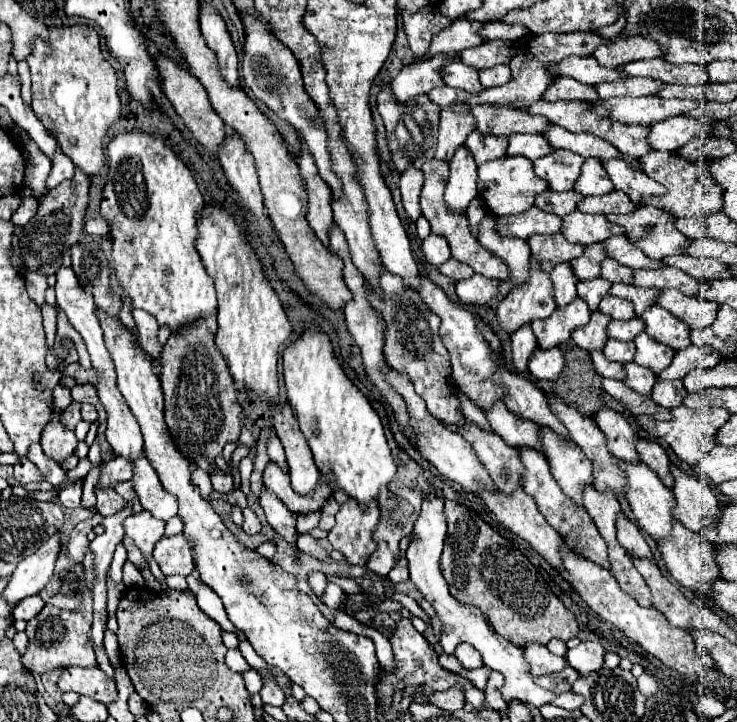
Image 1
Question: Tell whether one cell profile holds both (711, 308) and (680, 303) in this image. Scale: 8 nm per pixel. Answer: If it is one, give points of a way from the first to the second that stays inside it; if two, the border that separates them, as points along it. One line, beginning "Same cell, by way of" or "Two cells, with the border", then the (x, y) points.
Same cell, by way of (696, 308)

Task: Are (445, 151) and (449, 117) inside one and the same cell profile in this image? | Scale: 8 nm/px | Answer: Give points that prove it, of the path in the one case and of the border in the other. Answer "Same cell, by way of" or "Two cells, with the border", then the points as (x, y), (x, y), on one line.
Same cell, by way of (444, 134)

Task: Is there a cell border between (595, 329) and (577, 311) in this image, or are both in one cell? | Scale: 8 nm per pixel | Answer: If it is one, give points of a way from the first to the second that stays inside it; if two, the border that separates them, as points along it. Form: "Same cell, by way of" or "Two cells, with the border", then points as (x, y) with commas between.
Two cells, with the border (571, 341), (572, 332), (575, 329), (583, 328), (584, 326), (586, 326), (586, 324), (588, 324), (592, 315), (592, 311)

